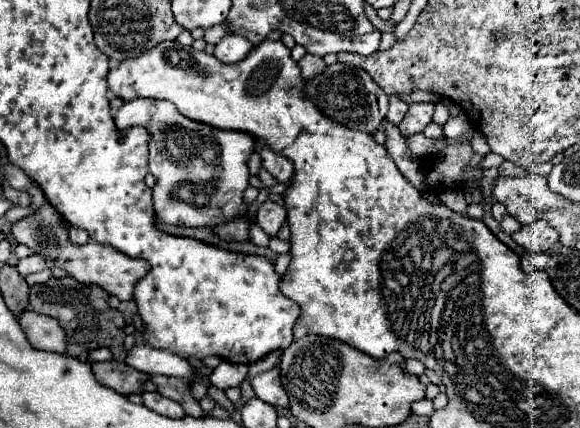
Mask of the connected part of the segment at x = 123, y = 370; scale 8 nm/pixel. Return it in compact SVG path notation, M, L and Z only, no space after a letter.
M115 359L105 361L105 363L91 363L91 369L95 373L95 379L101 385L105 385L105 387L121 393L121 395L141 393L143 381L149 379L147 373L141 373L141 371L129 367L121 361L115 361Z

